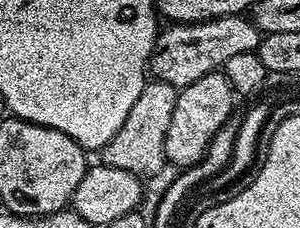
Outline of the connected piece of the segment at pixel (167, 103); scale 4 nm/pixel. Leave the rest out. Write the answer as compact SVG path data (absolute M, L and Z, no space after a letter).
M147 81L136 105L132 105L132 113L128 113L124 125L120 125L116 137L112 137L109 145L102 148L101 162L139 177L160 174L162 167L167 166L164 137L168 133L168 121L172 121L172 109L176 109L178 92L179 88L167 83Z

